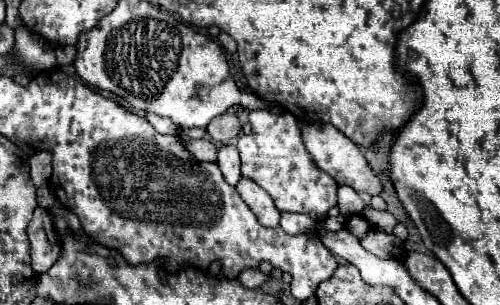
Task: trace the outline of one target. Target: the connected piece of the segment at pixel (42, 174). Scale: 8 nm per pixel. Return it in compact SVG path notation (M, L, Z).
M42 150L42 152L38 152L38 156L30 158L30 176L38 188L48 184L50 174L52 174L52 154Z

